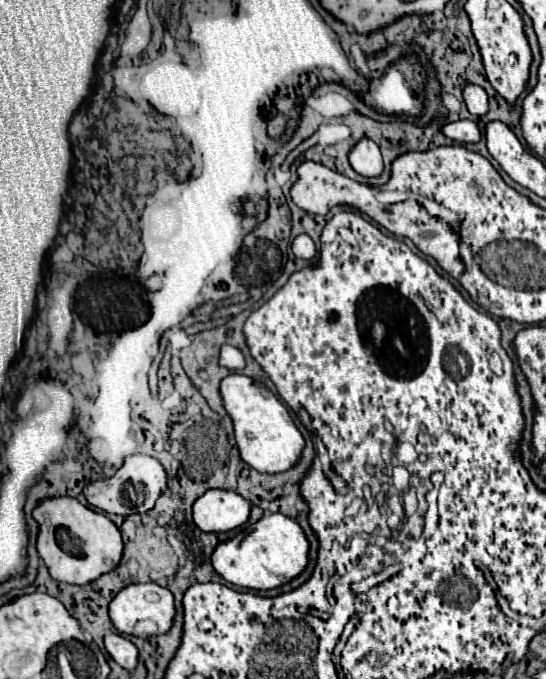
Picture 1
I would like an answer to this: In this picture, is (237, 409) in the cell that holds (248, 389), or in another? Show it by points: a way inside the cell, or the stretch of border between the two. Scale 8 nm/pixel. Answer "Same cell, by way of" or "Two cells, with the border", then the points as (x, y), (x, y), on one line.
Same cell, by way of (250, 402)

